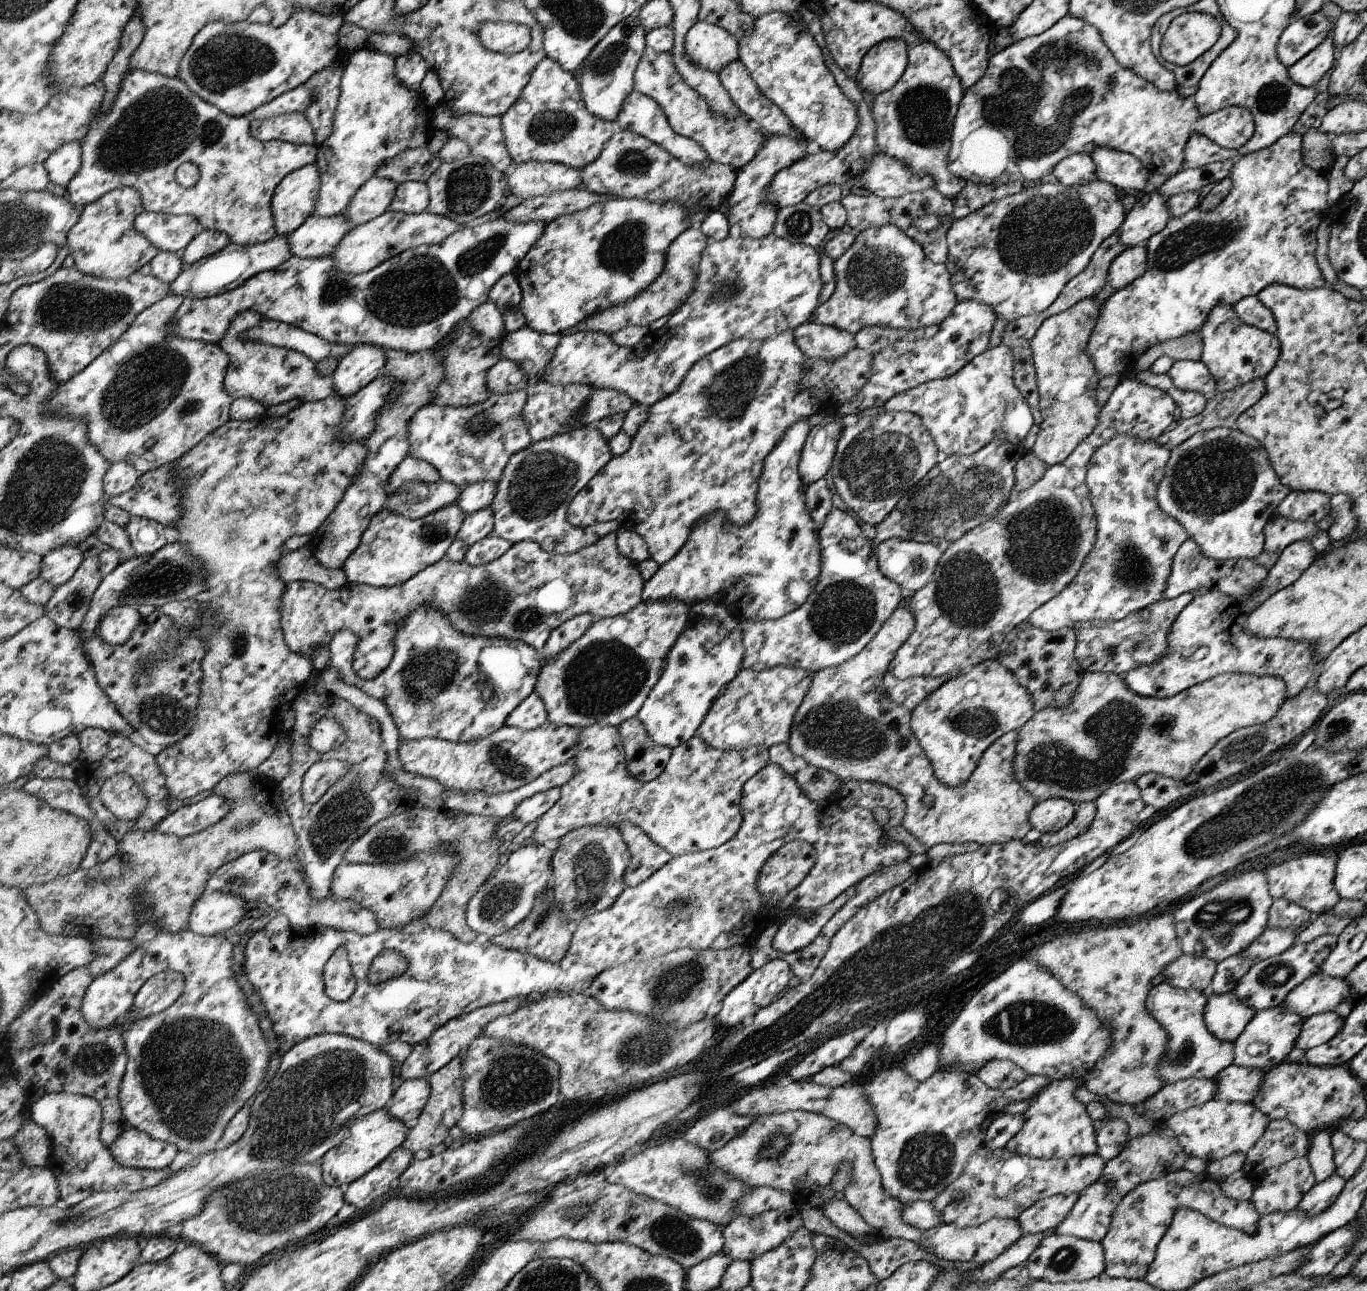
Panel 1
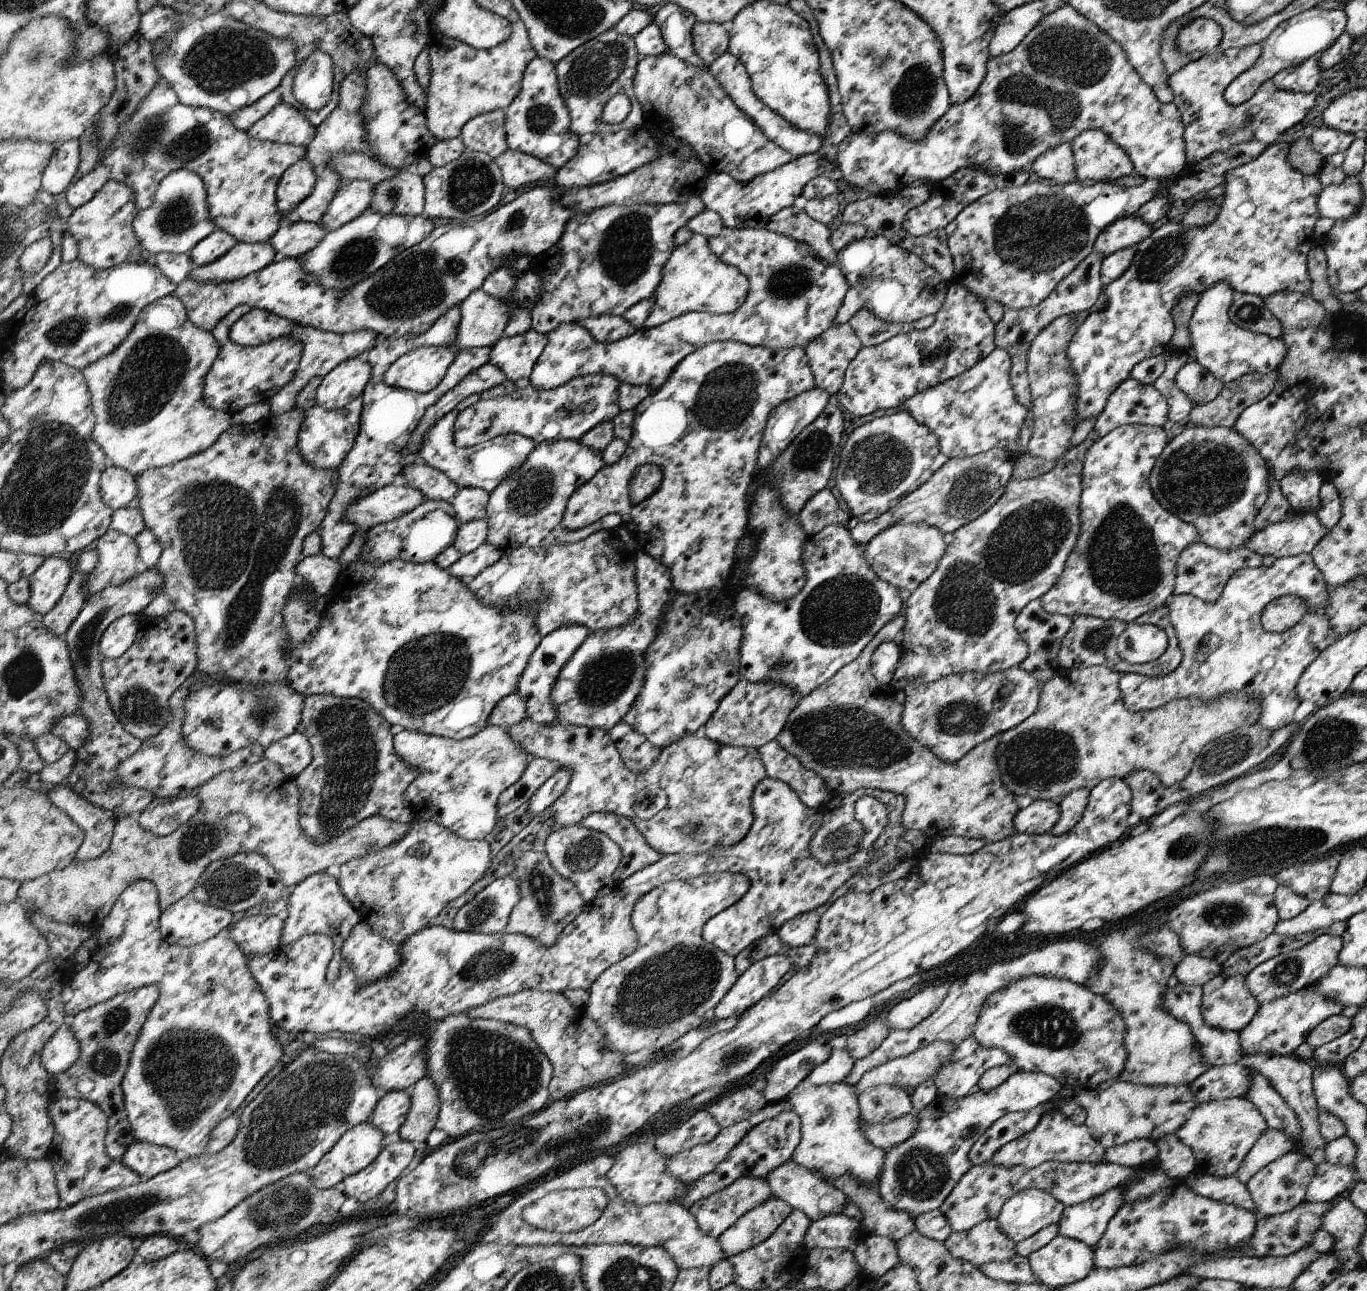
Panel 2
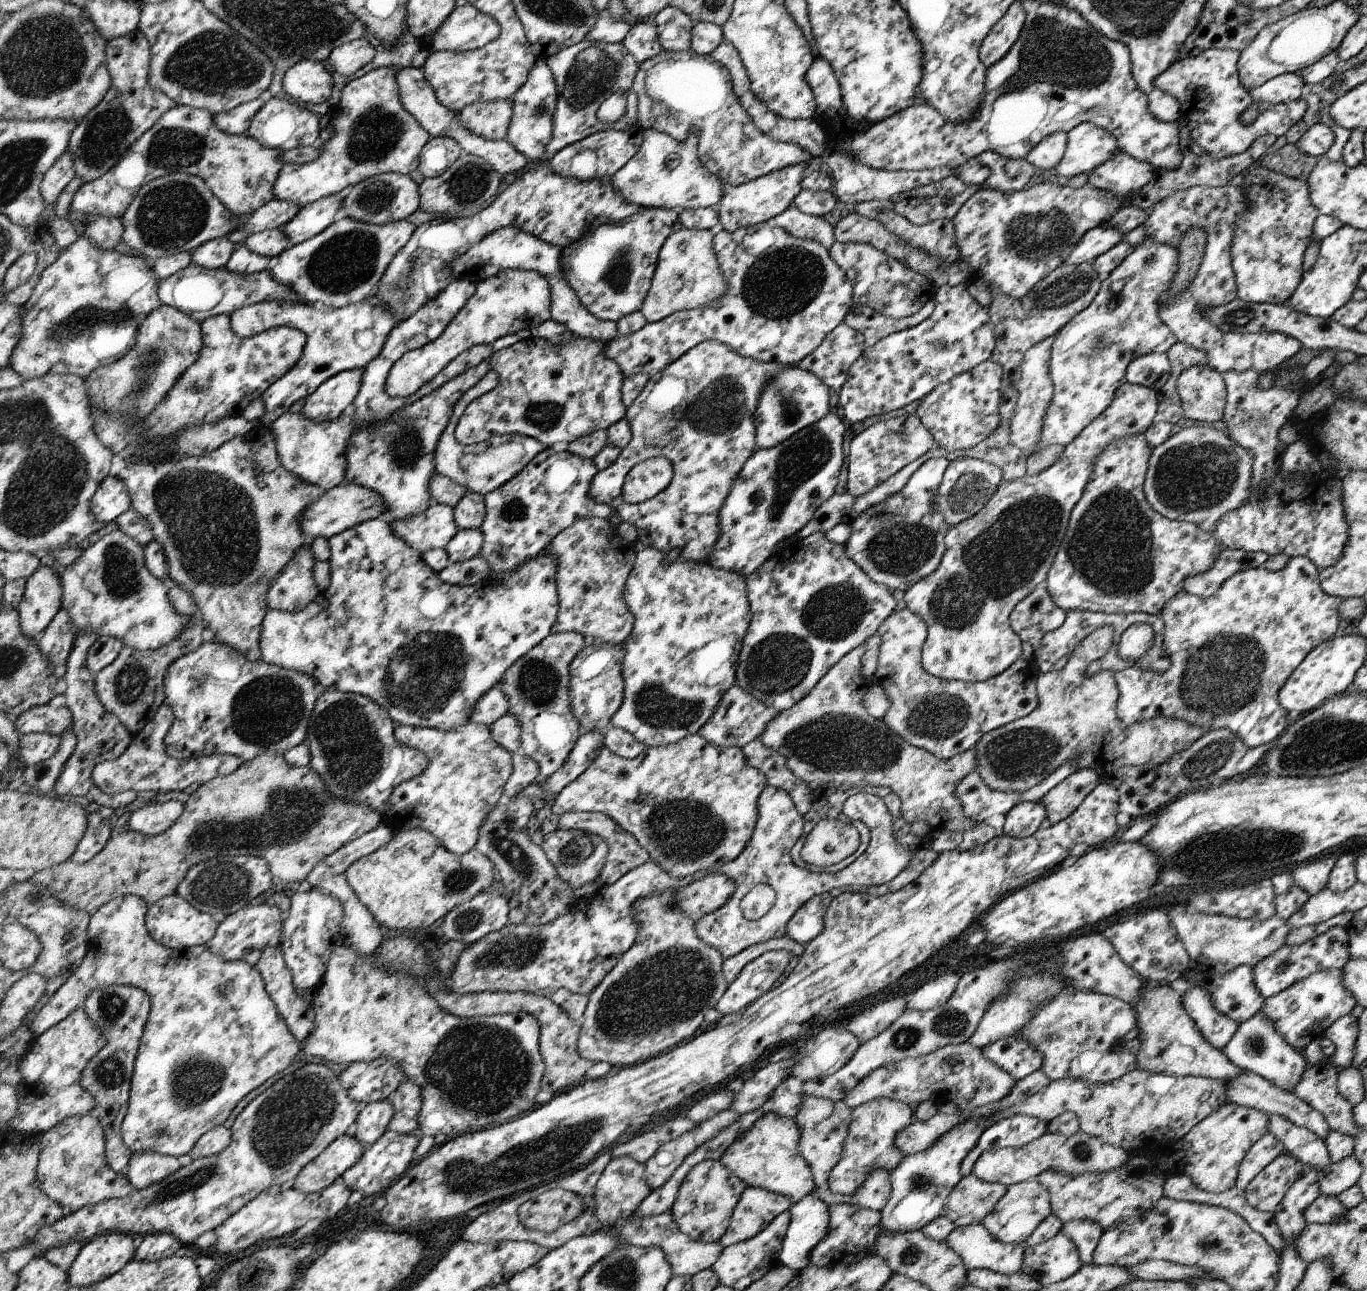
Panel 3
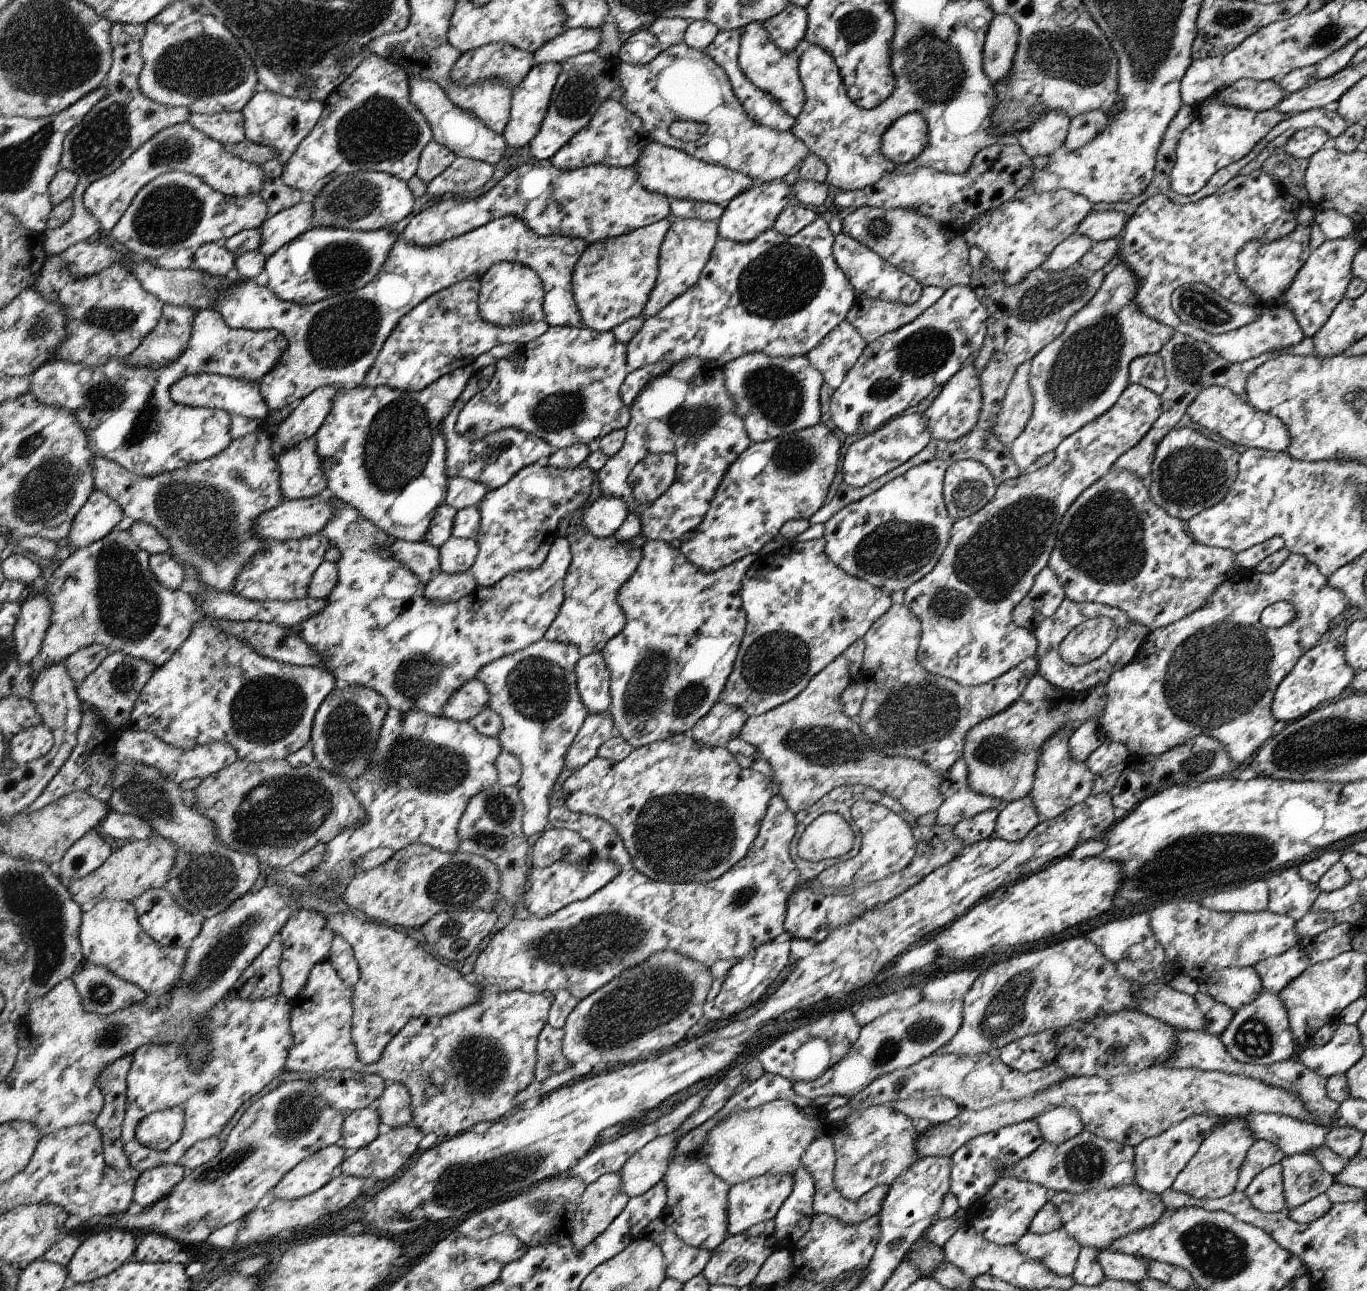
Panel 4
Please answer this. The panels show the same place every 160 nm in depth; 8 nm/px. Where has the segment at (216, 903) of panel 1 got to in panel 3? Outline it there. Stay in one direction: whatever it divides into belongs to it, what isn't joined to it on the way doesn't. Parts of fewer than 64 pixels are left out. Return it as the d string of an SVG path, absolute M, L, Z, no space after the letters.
M179 892L157 902L149 912L149 931L158 942L173 949L189 949L198 945L206 945L217 932L219 923L211 914L198 910L193 902L184 898Z

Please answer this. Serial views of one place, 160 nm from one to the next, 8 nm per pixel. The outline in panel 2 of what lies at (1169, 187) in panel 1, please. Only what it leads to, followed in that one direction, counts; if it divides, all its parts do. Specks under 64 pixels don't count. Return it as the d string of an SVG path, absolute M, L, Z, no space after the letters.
M1038 179L1035 182L1024 183L1019 187L1010 187L995 190L990 194L981 196L975 203L969 204L958 216L948 224L945 228L947 234L947 245L949 246L951 255L953 256L954 281L962 284L967 289L978 295L978 298L990 300L993 298L996 302L1000 302L1005 309L1033 309L1041 304L1049 297L1049 294L1057 288L1058 284L1063 279L1069 276L1078 265L1081 264L1094 250L1095 243L1098 241L1100 234L1106 228L1116 222L1119 218L1124 218L1130 213L1136 212L1140 207L1143 207L1147 202L1150 202L1161 192L1161 181L1156 179L1146 179L1146 182L1137 187L1123 187L1116 184L1111 184L1110 181L1095 181L1086 179L1083 181L1076 180L1066 185L1048 184L1046 179Z

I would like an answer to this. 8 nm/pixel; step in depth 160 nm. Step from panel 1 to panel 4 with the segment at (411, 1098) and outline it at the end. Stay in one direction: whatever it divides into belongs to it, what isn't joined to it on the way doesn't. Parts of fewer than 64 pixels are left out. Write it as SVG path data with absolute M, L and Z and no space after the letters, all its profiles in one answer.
M372 1106L353 1110L350 1116L346 1116L343 1123L341 1146L347 1153L351 1153L369 1145L380 1136L381 1122L382 1118L378 1110Z

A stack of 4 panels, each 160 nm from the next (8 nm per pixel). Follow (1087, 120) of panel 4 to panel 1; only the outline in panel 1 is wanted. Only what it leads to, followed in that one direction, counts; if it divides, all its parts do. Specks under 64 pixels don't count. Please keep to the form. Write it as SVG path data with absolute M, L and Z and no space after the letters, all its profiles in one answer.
M1108 147L1093 149L1090 156L1094 158L1097 166L1098 180L1133 193L1144 193L1150 188L1148 176L1152 172L1148 171L1135 156Z

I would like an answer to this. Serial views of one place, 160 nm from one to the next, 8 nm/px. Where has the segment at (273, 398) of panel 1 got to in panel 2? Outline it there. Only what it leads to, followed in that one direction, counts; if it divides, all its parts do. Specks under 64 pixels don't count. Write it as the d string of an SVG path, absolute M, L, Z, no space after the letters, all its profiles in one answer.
M248 305L237 307L211 332L219 344L219 357L205 379L204 398L208 406L225 410L231 416L248 405L270 402L275 395L293 382L304 357L303 344L292 336L254 343L252 347L240 346L230 339L229 334L234 324L250 310L252 308Z

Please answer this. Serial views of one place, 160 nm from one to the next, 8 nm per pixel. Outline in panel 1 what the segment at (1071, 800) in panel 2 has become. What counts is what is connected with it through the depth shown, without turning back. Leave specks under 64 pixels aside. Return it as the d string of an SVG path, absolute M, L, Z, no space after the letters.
M1094 802L1077 803L1075 806L1076 816L1070 821L1070 824L1053 833L1042 833L1035 841L1038 847L1053 847L1063 842L1072 841L1073 838L1080 836L1089 828L1096 818L1097 806Z

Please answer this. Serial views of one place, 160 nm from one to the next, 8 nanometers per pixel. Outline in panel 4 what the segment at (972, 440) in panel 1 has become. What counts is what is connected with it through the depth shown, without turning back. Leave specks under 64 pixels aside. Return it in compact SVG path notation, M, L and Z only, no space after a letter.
M972 364L950 378L936 396L931 406L923 413L928 420L933 439L956 441L970 433L978 422L983 396L980 371Z

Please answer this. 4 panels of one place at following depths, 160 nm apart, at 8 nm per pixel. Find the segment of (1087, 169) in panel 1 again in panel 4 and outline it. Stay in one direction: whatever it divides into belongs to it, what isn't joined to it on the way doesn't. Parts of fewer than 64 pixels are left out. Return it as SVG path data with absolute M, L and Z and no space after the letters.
M1053 110L1043 115L1030 129L1016 134L1024 152L1035 156L1050 156L1065 144L1072 120L1063 110Z

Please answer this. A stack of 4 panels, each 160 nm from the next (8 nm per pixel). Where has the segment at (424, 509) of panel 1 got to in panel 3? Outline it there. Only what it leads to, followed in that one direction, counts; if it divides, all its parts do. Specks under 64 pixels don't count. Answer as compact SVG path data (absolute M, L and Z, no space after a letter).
M342 482L331 488L314 505L311 505L303 515L301 526L307 534L308 541L314 537L323 536L329 539L364 521L375 519L389 510L383 496L371 488L350 482Z

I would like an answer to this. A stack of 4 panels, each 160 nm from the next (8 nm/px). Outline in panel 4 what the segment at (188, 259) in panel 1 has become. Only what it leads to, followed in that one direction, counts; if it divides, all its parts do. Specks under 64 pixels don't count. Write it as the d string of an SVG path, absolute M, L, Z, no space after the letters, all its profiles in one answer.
M221 242L206 243L194 252L194 267L211 275L226 277L236 265L237 254Z

